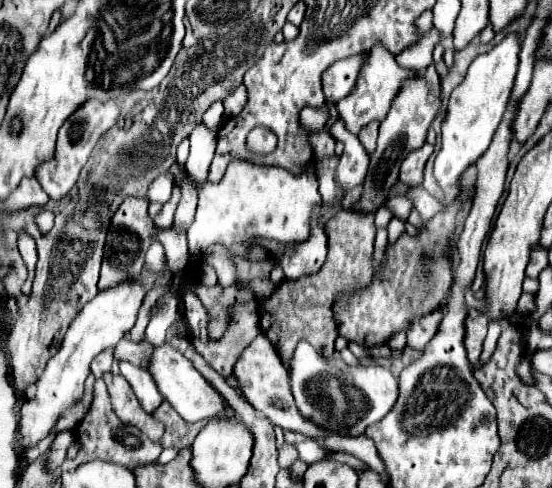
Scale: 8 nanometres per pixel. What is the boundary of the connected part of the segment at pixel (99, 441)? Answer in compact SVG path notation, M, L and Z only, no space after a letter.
M96 380L94 382L94 400L86 412L86 416L82 418L82 422L76 426L76 438L80 442L80 450L76 454L76 458L72 460L66 460L60 470L66 472L66 470L76 470L80 464L84 462L90 462L90 460L102 460L102 462L112 462L112 464L118 464L118 466L124 466L128 470L134 470L136 466L144 466L144 464L154 464L162 452L162 446L148 440L148 438L142 438L142 436L136 436L130 432L130 426L128 424L122 424L120 418L114 414L112 406L110 406L110 394L106 390L106 384L104 380Z

